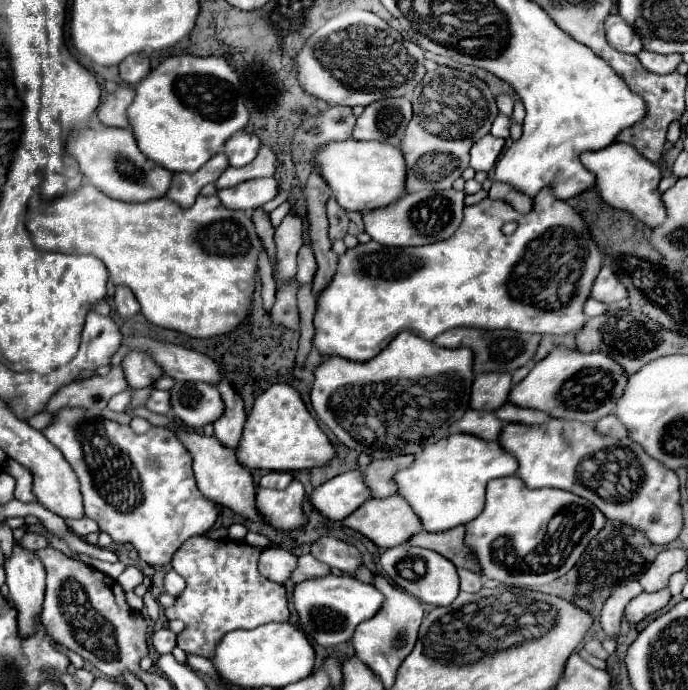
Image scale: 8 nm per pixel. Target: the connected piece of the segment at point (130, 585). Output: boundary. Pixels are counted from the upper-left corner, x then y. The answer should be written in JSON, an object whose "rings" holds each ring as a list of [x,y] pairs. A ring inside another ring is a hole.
{"rings":[[[127,567],[119,577],[117,577],[117,583],[125,589],[125,591],[133,591],[137,585],[143,583],[143,573],[137,569],[137,567]]]}

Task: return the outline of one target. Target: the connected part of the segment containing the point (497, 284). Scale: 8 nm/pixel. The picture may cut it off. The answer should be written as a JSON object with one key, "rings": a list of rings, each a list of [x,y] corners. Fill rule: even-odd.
{"rings":[[[551,187],[533,197],[533,209],[529,213],[519,213],[505,201],[485,197],[465,207],[461,227],[445,241],[403,249],[369,241],[355,249],[347,249],[347,253],[339,257],[331,287],[317,299],[313,345],[321,355],[367,361],[401,331],[411,331],[427,341],[433,341],[439,333],[453,327],[513,329],[517,333],[539,335],[579,333],[587,323],[583,305],[591,297],[591,287],[601,267],[603,251],[595,243],[591,229],[577,209],[553,195]],[[511,221],[517,227],[513,233],[505,235],[503,225]]]}

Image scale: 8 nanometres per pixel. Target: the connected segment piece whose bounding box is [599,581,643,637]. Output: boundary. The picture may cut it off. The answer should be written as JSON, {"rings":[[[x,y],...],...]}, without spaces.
{"rings":[[[629,581],[627,585],[623,585],[623,589],[615,589],[613,591],[613,595],[605,601],[601,617],[599,617],[605,635],[615,637],[619,633],[621,619],[623,619],[623,609],[639,593],[643,593],[643,587],[639,585],[639,581]]]}

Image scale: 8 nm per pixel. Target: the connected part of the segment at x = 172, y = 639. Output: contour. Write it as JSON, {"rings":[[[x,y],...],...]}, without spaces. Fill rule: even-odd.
{"rings":[[[159,629],[153,633],[153,647],[157,653],[171,653],[177,645],[177,635],[171,629]]]}

